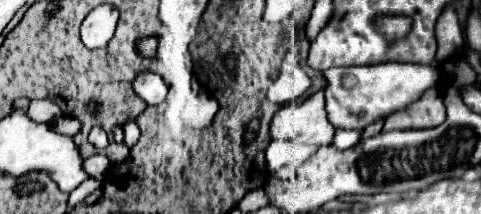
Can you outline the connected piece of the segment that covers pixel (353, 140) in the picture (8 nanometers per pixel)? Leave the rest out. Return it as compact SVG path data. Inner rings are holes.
M336 130L332 144L342 150L342 148L352 148L358 142L360 142L360 130Z

